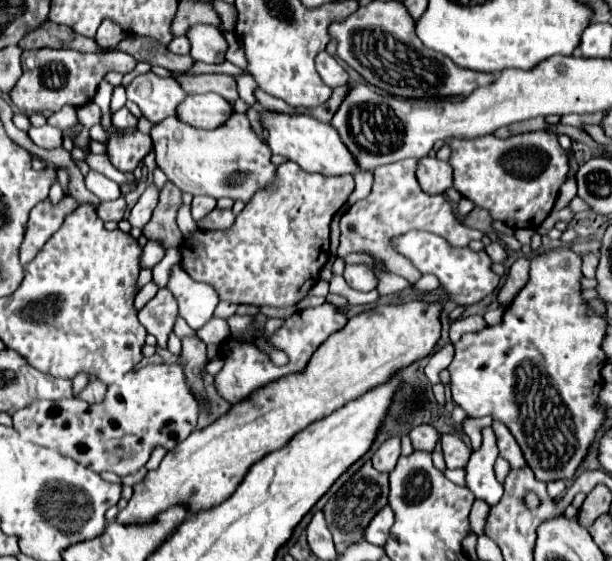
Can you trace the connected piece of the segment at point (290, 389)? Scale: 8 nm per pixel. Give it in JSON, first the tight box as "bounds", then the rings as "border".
{"bounds":[116,302,442,524],"border":[[[406,302],[406,304],[390,304],[384,308],[372,308],[358,316],[352,316],[342,330],[330,336],[316,350],[316,354],[310,358],[304,372],[284,376],[278,382],[272,382],[270,386],[260,388],[256,394],[252,394],[252,398],[240,404],[234,404],[224,416],[220,416],[208,428],[192,432],[184,442],[180,442],[174,450],[170,450],[162,460],[160,468],[148,472],[148,476],[134,486],[132,500],[124,510],[120,510],[116,520],[122,524],[144,524],[154,520],[160,512],[164,512],[174,504],[186,504],[190,512],[220,504],[236,490],[236,486],[246,476],[248,468],[260,458],[264,458],[268,452],[280,450],[292,440],[292,436],[296,436],[300,430],[304,430],[312,422],[332,414],[334,410],[362,396],[370,388],[384,384],[398,370],[410,366],[412,362],[426,358],[434,350],[436,342],[440,340],[440,332],[442,332],[440,314],[442,314],[442,304],[438,302]]]}

